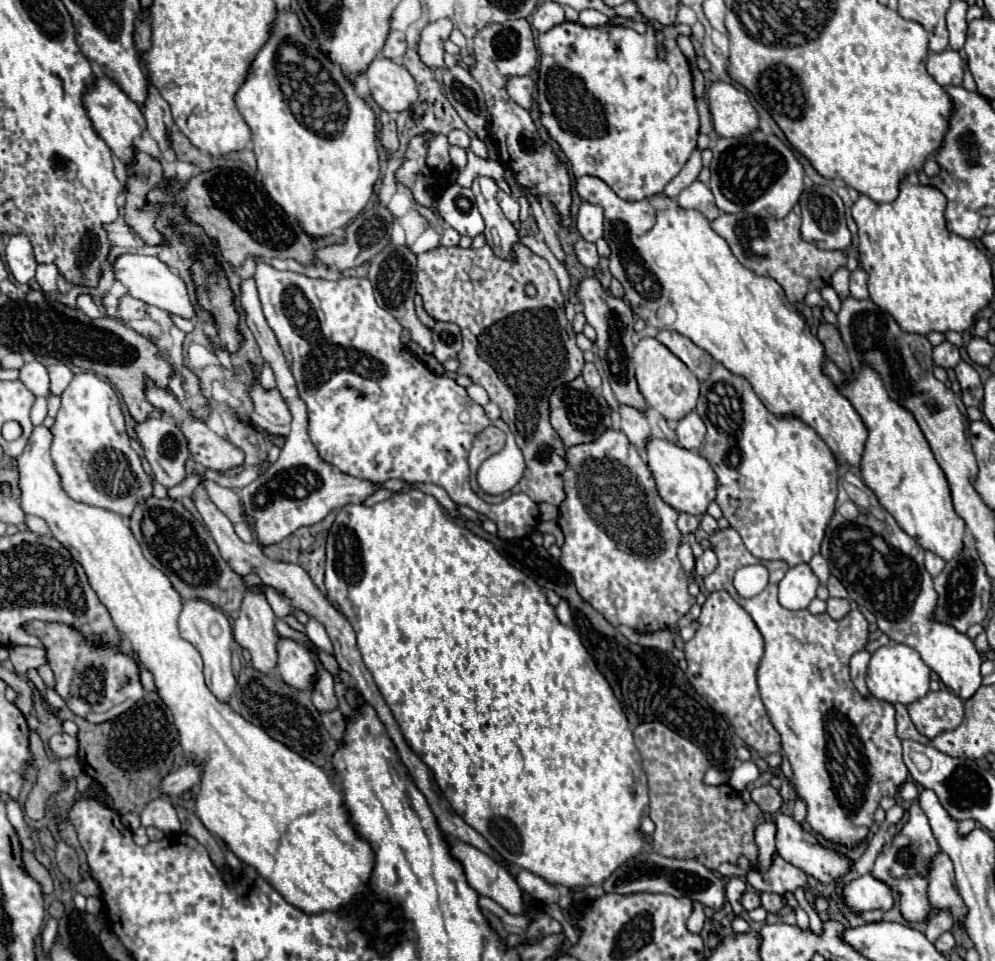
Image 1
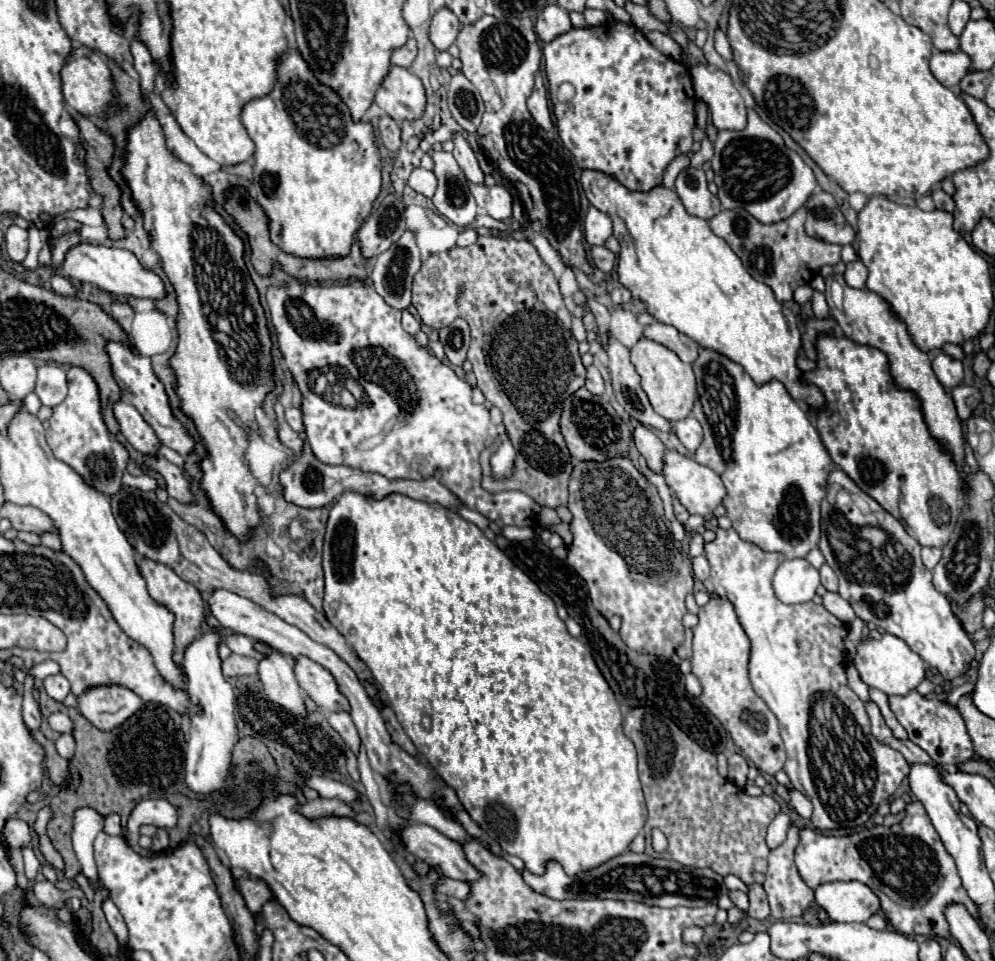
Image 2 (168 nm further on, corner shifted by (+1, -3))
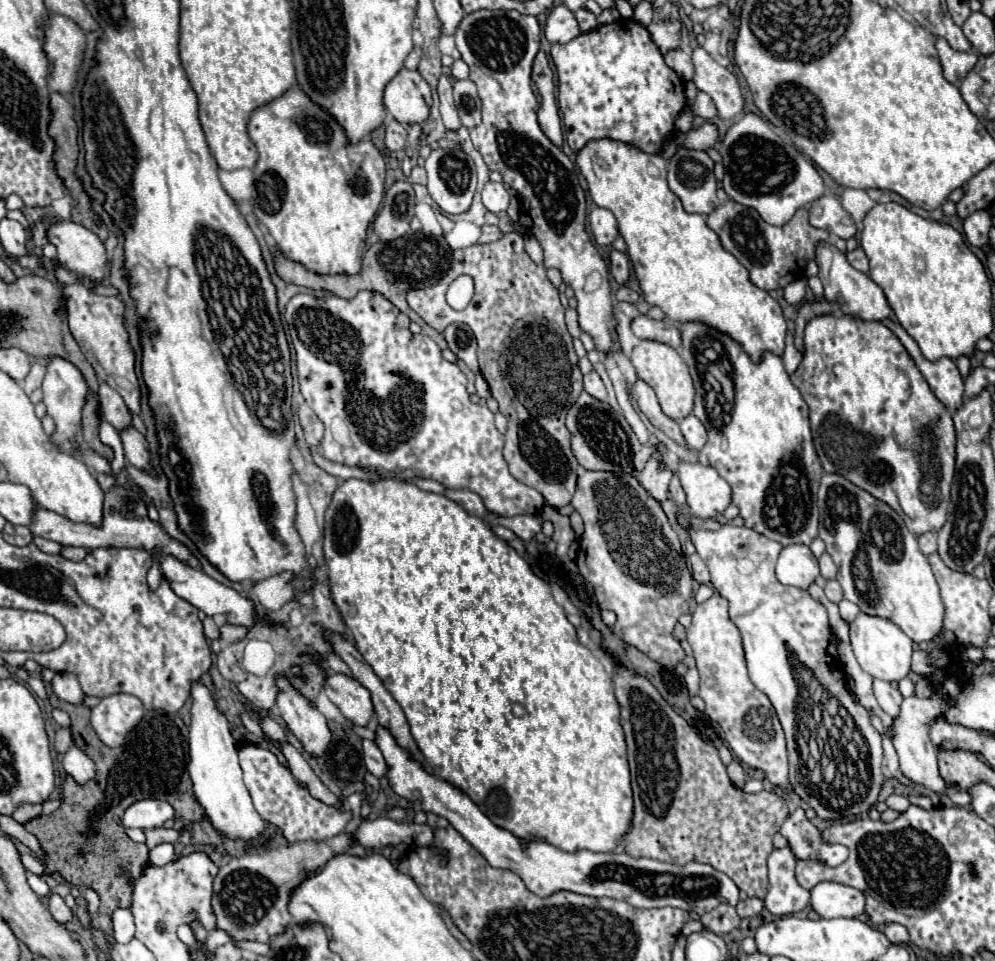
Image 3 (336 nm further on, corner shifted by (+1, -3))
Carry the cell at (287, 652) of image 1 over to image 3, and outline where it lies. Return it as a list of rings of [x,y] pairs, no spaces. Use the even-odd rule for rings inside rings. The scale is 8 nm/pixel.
[[[331,674],[325,682],[325,694],[355,726],[369,724],[373,716],[371,692],[365,686],[361,686],[355,678],[343,674]]]

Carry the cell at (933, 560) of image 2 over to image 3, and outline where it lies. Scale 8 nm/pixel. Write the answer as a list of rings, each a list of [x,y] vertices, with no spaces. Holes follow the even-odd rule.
[[[925,532],[919,536],[919,548],[923,554],[931,554],[937,550],[937,534],[935,532]]]

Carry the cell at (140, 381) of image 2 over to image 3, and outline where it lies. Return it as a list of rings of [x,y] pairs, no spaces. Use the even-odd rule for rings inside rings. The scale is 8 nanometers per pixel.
[[[83,284],[63,286],[63,306],[69,322],[69,330],[75,342],[81,346],[87,362],[93,366],[99,380],[115,388],[125,400],[127,408],[139,414],[139,384],[135,376],[135,356],[129,346],[129,336],[123,324],[123,302],[117,296],[97,296]]]

